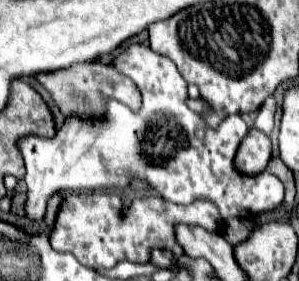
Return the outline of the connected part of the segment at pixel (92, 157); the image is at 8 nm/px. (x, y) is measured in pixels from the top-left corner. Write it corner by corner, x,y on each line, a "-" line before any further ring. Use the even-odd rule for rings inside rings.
135,43
113,61
113,67
129,75
141,89
143,105
137,113
117,101
107,101
103,119
81,119
75,115
65,120
53,138
27,135
18,140
17,148
23,151
27,165
25,213
29,219
43,219
47,199
57,191
129,187
131,179
147,181
171,203
189,205
197,199
207,199
217,205
223,221
231,217
255,219
283,201
283,183
275,175
263,171
249,177
241,175
233,165
235,151
249,131
245,121
239,115
231,115
217,129
209,129
185,105
187,83
173,61
157,55
151,47
-
151,127
161,127
161,141
159,137
147,139

